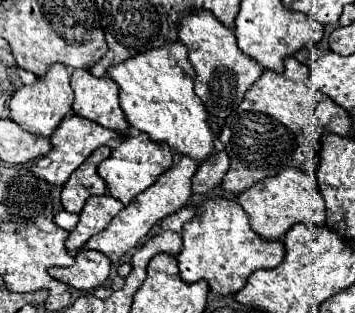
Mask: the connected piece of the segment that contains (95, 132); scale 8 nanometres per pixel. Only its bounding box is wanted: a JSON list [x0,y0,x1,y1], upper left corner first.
[31,114,117,186]

